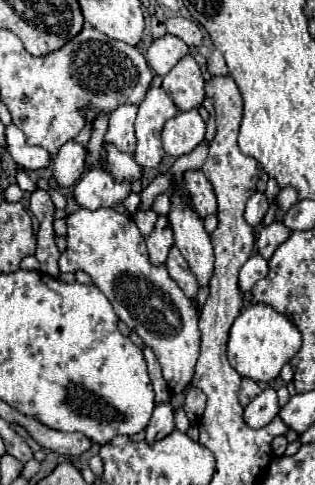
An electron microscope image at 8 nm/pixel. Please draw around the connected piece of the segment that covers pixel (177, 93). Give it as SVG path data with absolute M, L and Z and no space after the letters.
M191 54L181 58L163 78L163 90L171 96L179 110L199 108L203 104L203 74Z

